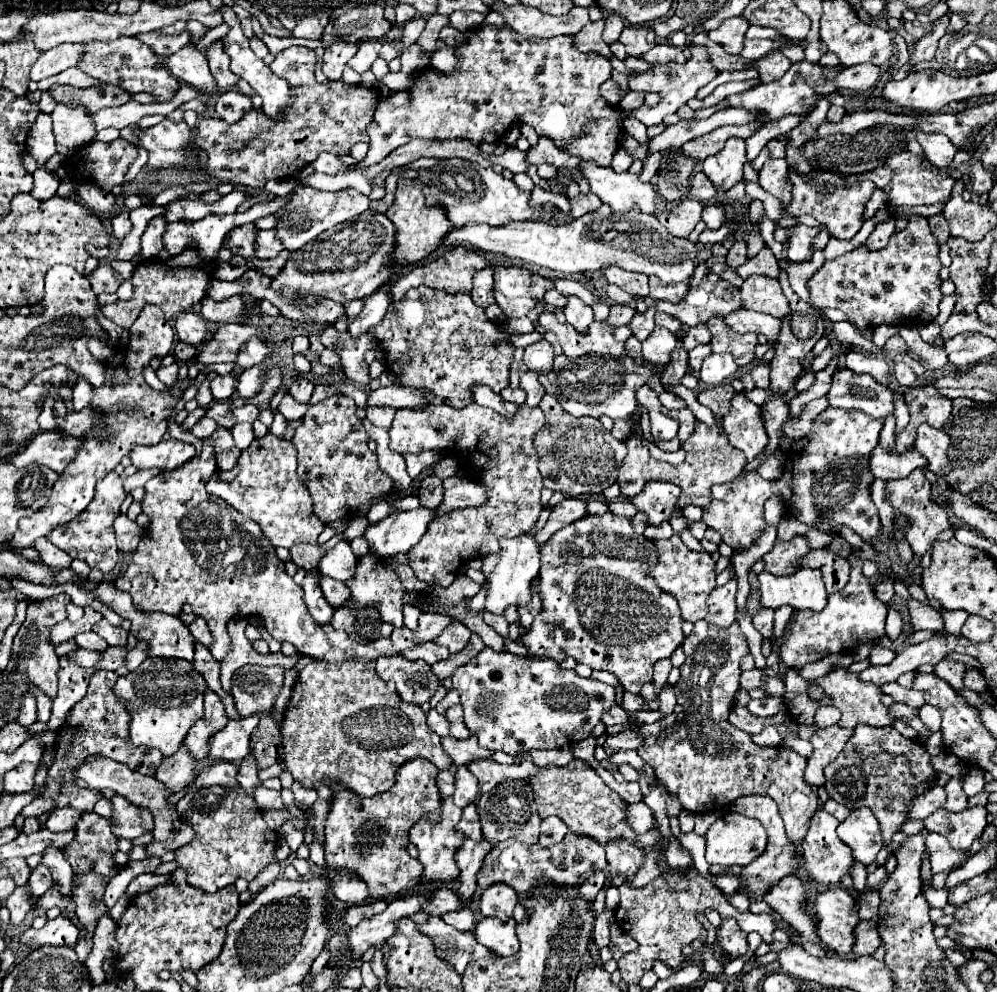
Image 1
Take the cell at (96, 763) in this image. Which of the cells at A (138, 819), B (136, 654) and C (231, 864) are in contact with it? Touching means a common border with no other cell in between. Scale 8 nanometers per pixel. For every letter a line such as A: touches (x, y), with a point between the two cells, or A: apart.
A: touches (139, 806)
B: apart
C: touches (188, 823)

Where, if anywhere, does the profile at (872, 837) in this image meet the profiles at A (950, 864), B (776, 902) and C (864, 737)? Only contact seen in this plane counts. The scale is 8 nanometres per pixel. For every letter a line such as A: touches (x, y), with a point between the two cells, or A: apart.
A: apart
B: apart
C: touches (875, 818)

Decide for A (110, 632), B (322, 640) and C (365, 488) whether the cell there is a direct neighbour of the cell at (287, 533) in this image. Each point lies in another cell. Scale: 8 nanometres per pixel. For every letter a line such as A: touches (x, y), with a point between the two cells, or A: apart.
A: apart
B: touches (223, 499)
C: touches (305, 483)

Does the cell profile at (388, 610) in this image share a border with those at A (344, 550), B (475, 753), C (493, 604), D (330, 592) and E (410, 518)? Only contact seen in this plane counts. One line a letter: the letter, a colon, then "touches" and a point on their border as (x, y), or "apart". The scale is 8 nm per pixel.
A: touches (354, 571)
B: apart
C: apart
D: touches (349, 593)
E: touches (386, 556)

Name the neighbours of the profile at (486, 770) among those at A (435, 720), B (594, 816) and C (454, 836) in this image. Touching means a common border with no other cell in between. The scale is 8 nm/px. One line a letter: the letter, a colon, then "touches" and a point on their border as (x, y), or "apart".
A: apart
B: touches (534, 774)
C: apart

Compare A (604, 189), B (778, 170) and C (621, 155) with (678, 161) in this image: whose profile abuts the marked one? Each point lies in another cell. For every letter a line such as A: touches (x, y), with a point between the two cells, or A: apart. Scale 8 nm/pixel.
A: touches (656, 188)
B: apart
C: apart

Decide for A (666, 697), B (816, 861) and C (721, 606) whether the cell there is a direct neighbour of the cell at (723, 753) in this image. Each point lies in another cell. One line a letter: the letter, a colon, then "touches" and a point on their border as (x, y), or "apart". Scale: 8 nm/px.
A: touches (674, 693)
B: touches (808, 827)
C: touches (718, 625)

